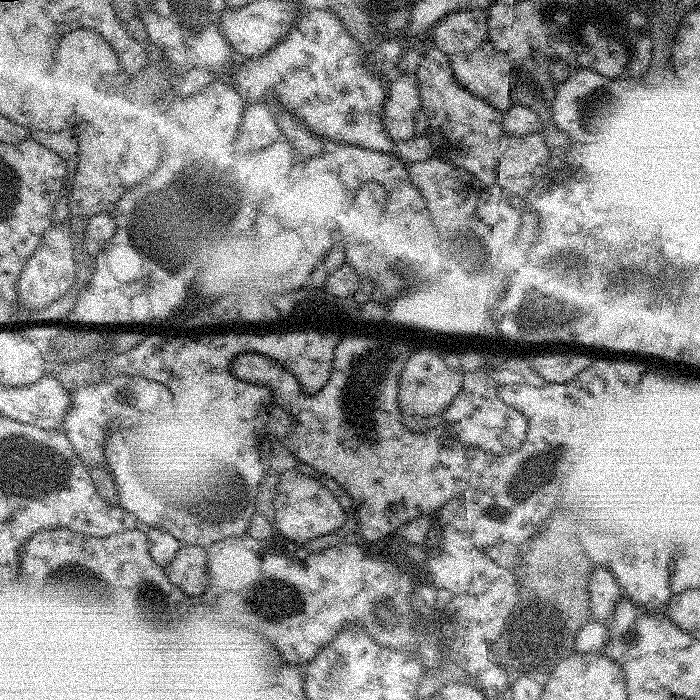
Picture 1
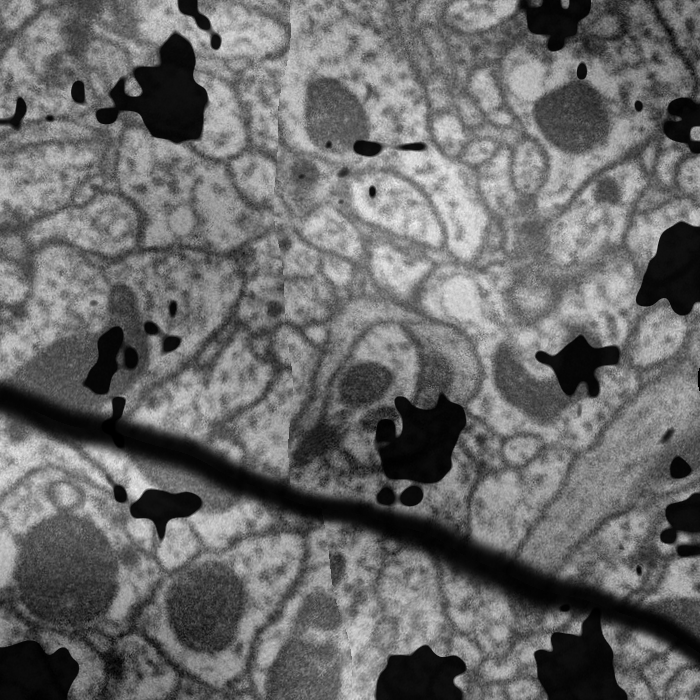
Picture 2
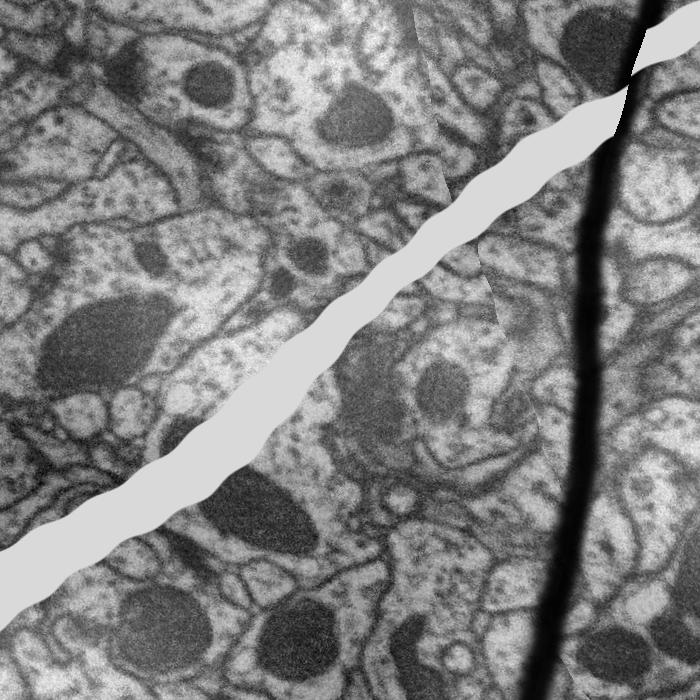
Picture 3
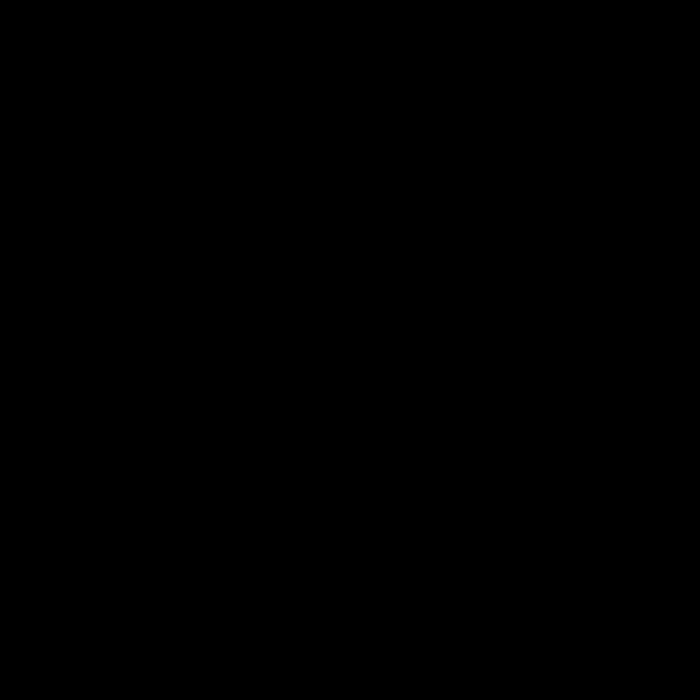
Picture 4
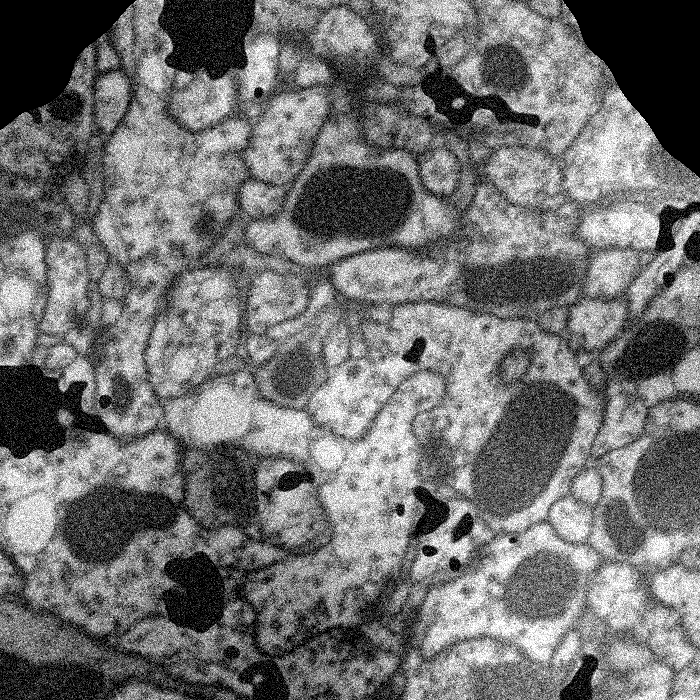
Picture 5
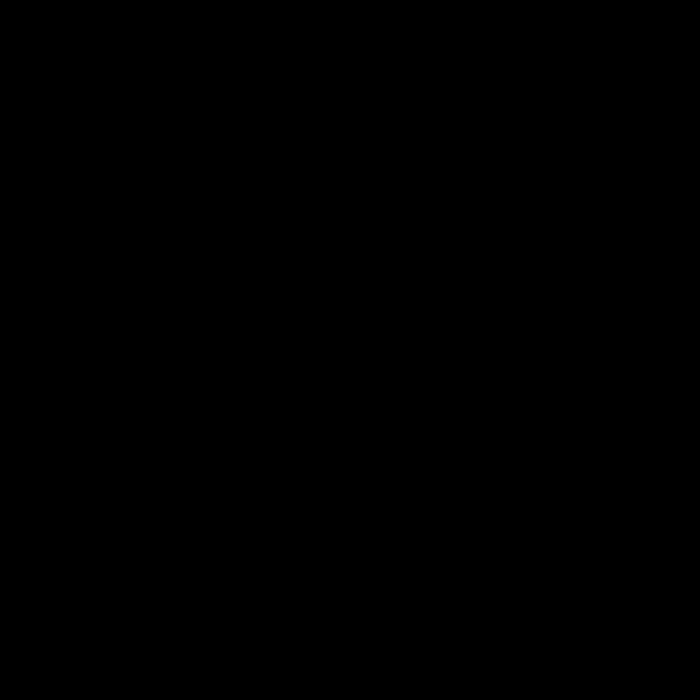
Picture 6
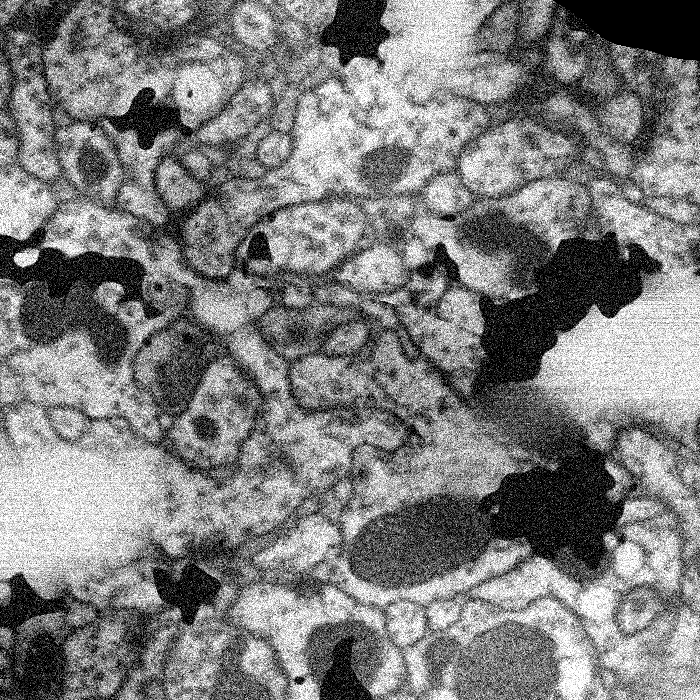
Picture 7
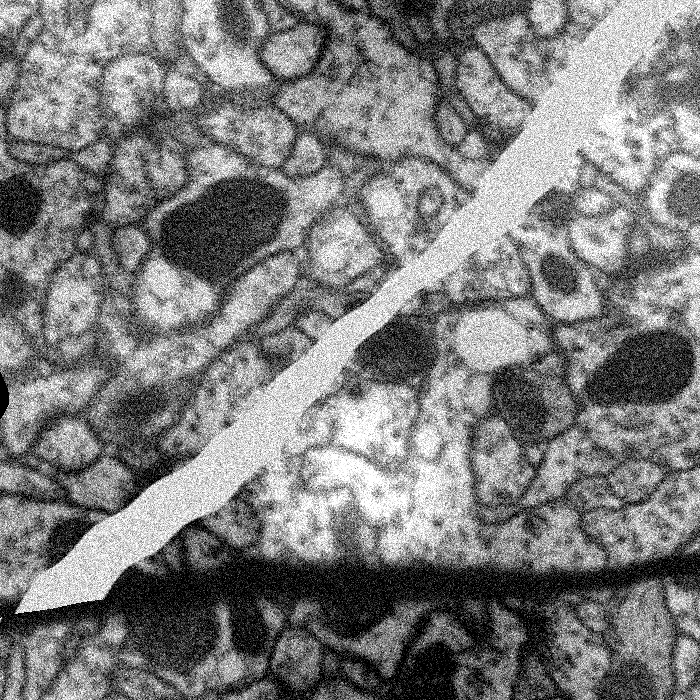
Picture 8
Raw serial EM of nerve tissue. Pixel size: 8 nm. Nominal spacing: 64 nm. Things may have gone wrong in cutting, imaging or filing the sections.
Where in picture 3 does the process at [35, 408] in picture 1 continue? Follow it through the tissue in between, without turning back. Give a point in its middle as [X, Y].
[132, 412]

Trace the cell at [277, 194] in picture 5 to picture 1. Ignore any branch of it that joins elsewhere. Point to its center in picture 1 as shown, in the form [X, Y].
[260, 128]

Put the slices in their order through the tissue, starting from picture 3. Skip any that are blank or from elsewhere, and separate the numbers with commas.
3, 2, 7, 5, 8, 1

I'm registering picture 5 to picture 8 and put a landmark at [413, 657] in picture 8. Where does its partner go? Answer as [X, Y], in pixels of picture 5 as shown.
[513, 666]

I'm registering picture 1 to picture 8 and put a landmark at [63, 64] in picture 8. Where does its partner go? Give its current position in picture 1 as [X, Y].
[18, 35]

